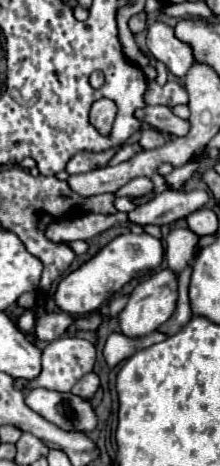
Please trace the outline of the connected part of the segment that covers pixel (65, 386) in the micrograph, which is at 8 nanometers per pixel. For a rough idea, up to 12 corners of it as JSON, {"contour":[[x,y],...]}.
{"contour":[[59,337],[43,349],[35,386],[67,393],[93,371],[95,347]]}

